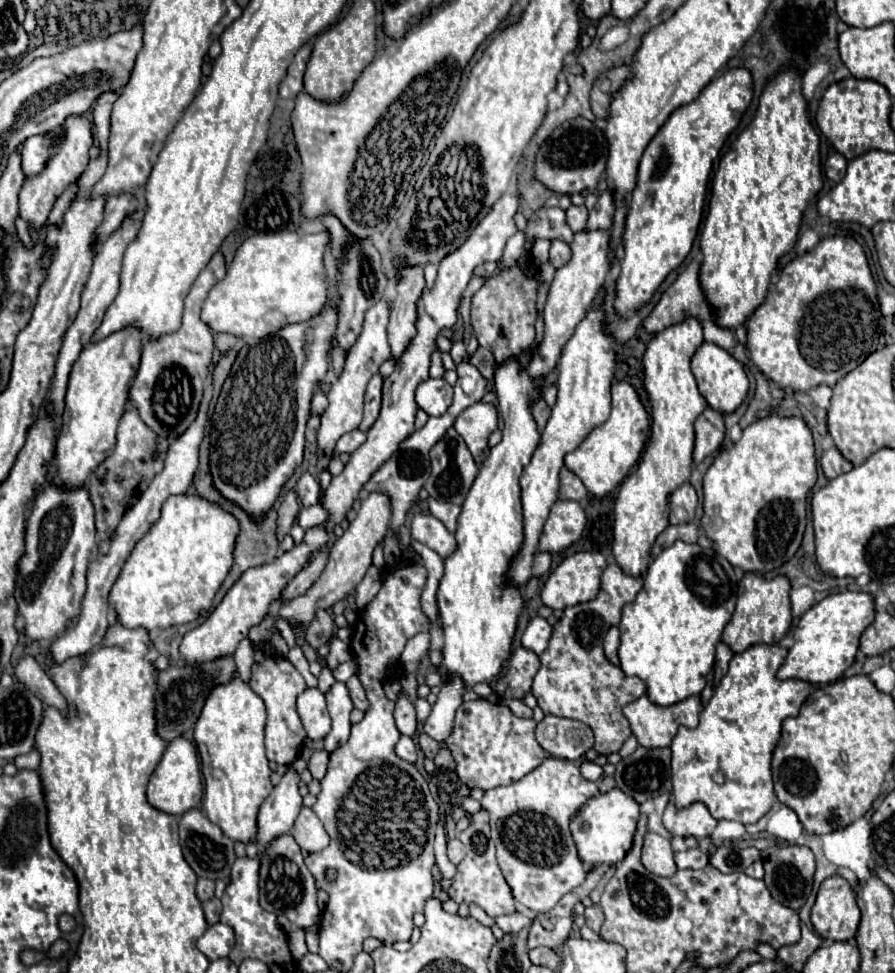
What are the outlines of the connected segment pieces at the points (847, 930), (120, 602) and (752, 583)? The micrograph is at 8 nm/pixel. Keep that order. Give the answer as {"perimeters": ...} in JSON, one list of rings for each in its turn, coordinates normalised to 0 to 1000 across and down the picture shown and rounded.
{"perimeters":[[[[940,900],[922,902],[906,935],[906,948],[913,960],[924,968],[951,966],[958,958],[960,946],[962,937],[949,906]]],[[[189,510],[189,514],[184,514],[182,522],[180,522],[180,530],[175,536],[171,536],[171,541],[166,543],[166,547],[151,559],[151,563],[146,565],[146,569],[142,571],[137,584],[135,584],[135,590],[133,594],[128,596],[124,608],[122,608],[122,623],[128,627],[131,631],[131,637],[135,643],[140,645],[162,645],[164,650],[173,647],[173,645],[189,645],[189,643],[198,643],[198,641],[209,641],[209,639],[216,639],[225,629],[234,627],[236,625],[236,619],[242,610],[242,604],[247,602],[247,596],[251,596],[254,588],[256,588],[256,580],[260,580],[260,555],[265,553],[265,534],[263,530],[258,530],[256,526],[249,526],[245,520],[222,512],[222,510]]],[[[841,588],[832,590],[826,598],[823,606],[823,623],[815,637],[815,641],[808,647],[808,660],[817,664],[819,670],[830,670],[832,666],[853,660],[853,662],[866,662],[879,652],[884,643],[884,619],[882,619],[884,600],[879,592],[866,592],[861,596],[846,592]]]]}

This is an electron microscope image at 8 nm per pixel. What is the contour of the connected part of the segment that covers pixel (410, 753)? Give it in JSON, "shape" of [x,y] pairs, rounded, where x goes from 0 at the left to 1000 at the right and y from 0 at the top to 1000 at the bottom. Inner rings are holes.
{"shape":[[[448,755],[444,767],[441,767],[441,775],[444,775],[446,779],[450,779],[453,783],[459,783],[459,785],[461,785],[464,779],[466,779],[464,763],[461,763],[457,756]]]}

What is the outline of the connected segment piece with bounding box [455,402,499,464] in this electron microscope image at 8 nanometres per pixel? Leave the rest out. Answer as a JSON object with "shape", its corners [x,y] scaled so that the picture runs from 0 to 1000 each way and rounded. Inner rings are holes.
{"shape":[[[533,413],[524,417],[508,432],[508,442],[517,448],[533,477],[535,477],[535,467],[544,460],[546,446],[555,440],[555,432],[558,432],[555,417],[546,413]]]}

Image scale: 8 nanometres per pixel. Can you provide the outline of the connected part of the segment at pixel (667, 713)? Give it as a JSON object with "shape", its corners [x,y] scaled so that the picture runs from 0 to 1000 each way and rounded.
{"shape":[[[718,713],[714,719],[709,721],[703,721],[696,732],[705,744],[705,750],[707,754],[712,756],[712,763],[721,769],[743,769],[743,767],[750,767],[750,761],[752,756],[756,754],[756,748],[759,746],[770,746],[770,748],[777,748],[779,742],[781,742],[781,732],[785,730],[785,724],[783,724],[783,715],[770,715],[756,724],[750,724],[750,726],[736,726],[736,724],[730,724],[725,719],[723,713]]]}

